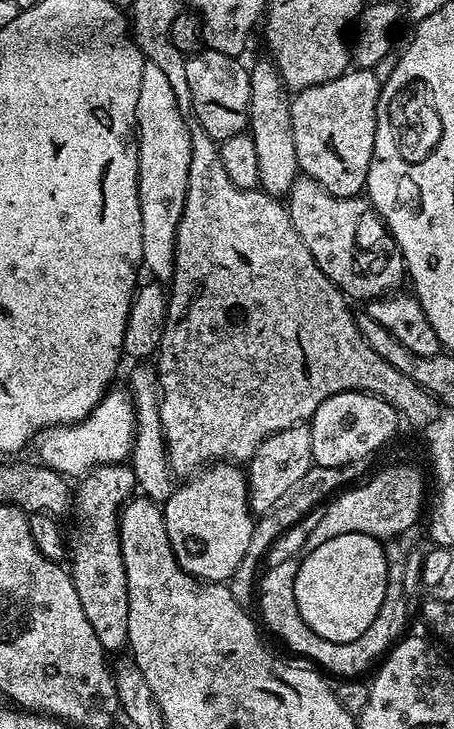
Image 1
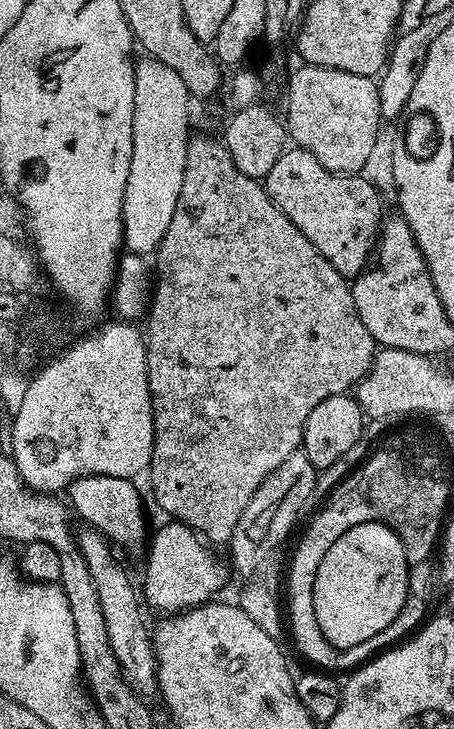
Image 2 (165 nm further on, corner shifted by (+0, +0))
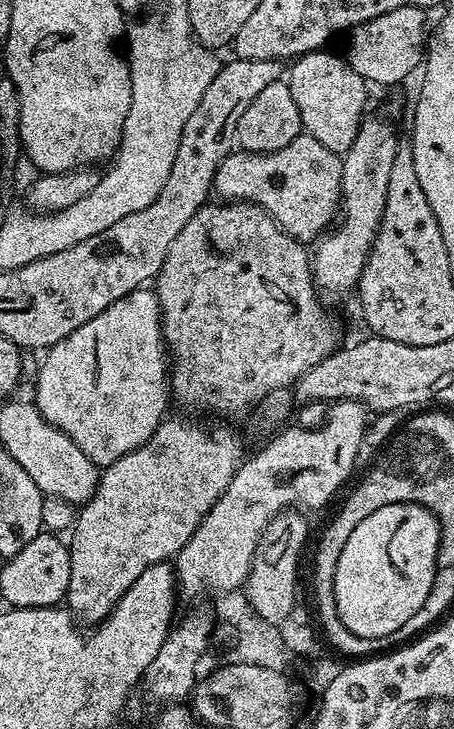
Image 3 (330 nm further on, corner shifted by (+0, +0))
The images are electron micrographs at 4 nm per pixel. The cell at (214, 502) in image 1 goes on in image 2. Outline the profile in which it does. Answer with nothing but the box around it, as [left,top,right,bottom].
[142,522,230,614]

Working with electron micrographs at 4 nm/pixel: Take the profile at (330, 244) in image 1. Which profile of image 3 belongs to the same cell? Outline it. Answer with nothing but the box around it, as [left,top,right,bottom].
[212,134,343,246]

